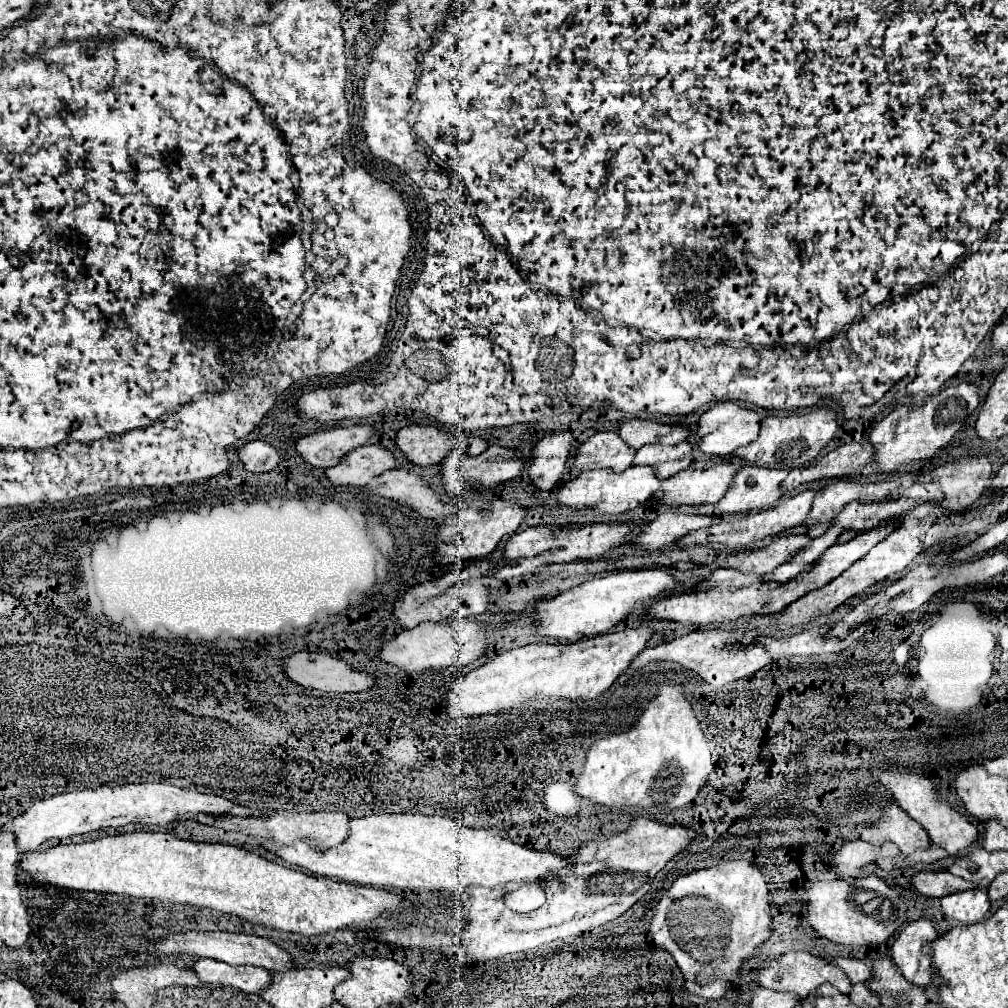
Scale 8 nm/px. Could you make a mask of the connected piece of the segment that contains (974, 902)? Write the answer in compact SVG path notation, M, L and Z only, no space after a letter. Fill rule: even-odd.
M974 888L974 890L944 896L944 898L940 898L940 904L942 904L942 910L946 916L956 918L964 924L980 922L990 910L990 900L986 894L986 888Z

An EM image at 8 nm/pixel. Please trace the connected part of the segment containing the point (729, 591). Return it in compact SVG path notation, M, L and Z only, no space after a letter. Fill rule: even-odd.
M886 520L876 528L858 532L856 538L852 538L848 542L830 546L828 550L824 550L822 558L818 558L818 562L814 562L814 566L810 566L810 570L802 572L798 578L792 578L790 582L784 582L784 584L782 582L766 582L762 574L742 574L740 570L734 570L734 568L718 568L710 574L710 578L706 582L698 584L694 590L680 592L680 594L674 594L674 596L668 596L668 598L656 602L654 606L648 608L648 614L652 618L666 618L666 620L682 622L682 624L714 626L720 622L734 622L738 618L752 616L752 614L780 612L786 606L790 606L792 602L796 602L798 598L802 598L804 594L824 586L832 578L842 574L850 564L860 560L876 542L884 540L898 526L900 526L898 520Z

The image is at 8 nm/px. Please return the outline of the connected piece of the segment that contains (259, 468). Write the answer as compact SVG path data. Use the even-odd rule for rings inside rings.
M266 440L248 442L238 450L238 456L248 472L272 472L282 460L282 454Z

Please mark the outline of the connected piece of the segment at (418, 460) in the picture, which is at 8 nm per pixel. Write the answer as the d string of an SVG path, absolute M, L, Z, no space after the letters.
M410 424L396 434L398 448L418 466L442 462L456 448L456 442L454 434L430 424Z

